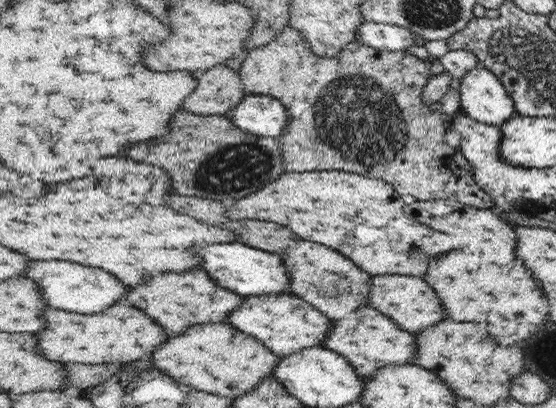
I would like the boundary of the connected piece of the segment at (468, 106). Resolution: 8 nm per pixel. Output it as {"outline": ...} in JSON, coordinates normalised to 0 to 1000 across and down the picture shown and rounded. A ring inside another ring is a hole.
{"outline":[[[853,167],[820,199],[820,218],[827,225],[833,277],[869,304],[901,314],[930,282],[917,228],[881,169]]]}

